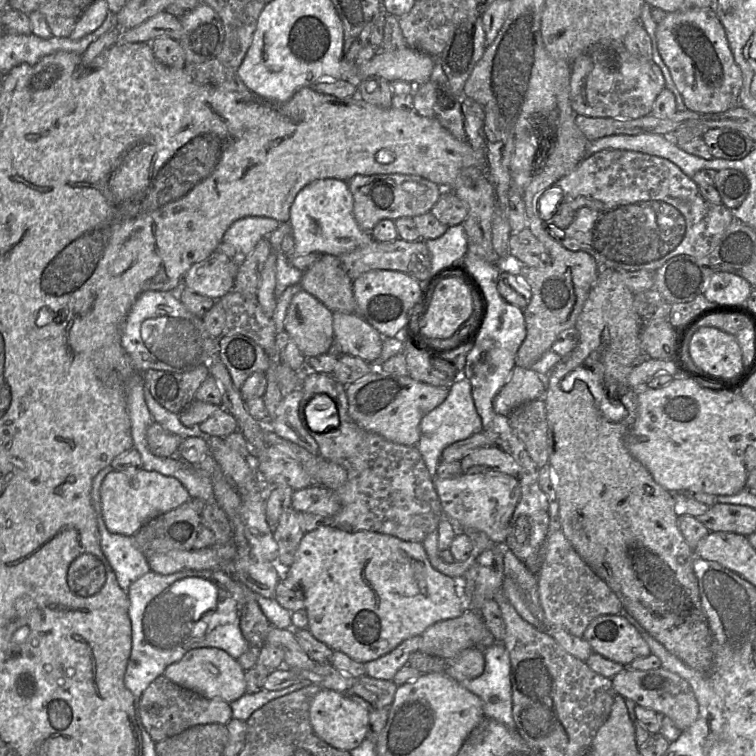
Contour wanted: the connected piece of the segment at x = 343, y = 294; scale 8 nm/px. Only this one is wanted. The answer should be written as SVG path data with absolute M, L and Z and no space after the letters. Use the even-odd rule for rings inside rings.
M323 254L303 272L300 284L331 312L356 313L352 281L339 257Z

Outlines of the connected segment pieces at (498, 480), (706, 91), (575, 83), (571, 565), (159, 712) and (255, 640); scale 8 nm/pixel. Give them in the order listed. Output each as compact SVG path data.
M503 473L461 474L453 479L433 479L441 501L444 516L458 529L476 529L484 532L496 544L505 544L509 526L521 497L516 477Z
M715 6L667 13L657 24L656 41L686 109L704 114L721 113L739 105L742 72L734 60Z
M607 40L590 47L571 65L570 102L573 111L592 118L612 118L619 120L638 119L651 113L653 104L665 88L661 69L653 59L638 59L625 48L623 41Z
M561 529L549 533L543 545L543 563L538 574L538 594L549 627L560 628L582 637L593 619L601 615L619 615L623 606L608 587L578 555Z
M164 675L157 677L145 689L139 701L139 711L144 727L155 743L180 734L195 725L226 725L232 719L232 709L227 702L208 699L175 684Z
M213 571L215 572L211 573L211 579L216 586L219 589L226 588L237 600L237 606L241 614L240 628L244 638L250 646L262 647L265 644L271 624L257 602L257 594L244 584L233 580L224 571Z

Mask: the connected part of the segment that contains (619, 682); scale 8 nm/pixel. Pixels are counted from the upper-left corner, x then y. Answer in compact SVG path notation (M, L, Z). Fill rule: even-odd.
M662 667L653 670L626 668L611 680L617 695L633 700L636 705L652 709L660 716L669 717L680 731L689 728L698 717L698 703L689 683Z

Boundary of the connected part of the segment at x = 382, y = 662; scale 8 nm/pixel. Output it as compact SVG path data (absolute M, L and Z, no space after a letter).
M422 635L408 638L391 652L365 663L366 675L382 680L393 680L395 674L407 664L410 655L421 649Z

